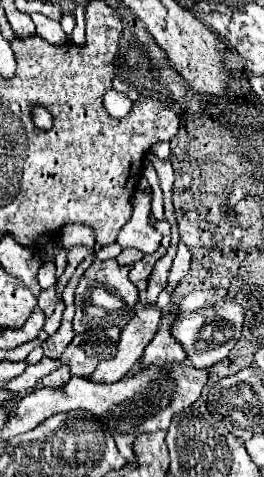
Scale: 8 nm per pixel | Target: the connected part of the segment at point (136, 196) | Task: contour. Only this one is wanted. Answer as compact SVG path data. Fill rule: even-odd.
M136 189L132 197L133 211L131 218L117 236L116 242L122 248L137 248L143 254L151 254L161 244L161 234L151 226L152 195Z

